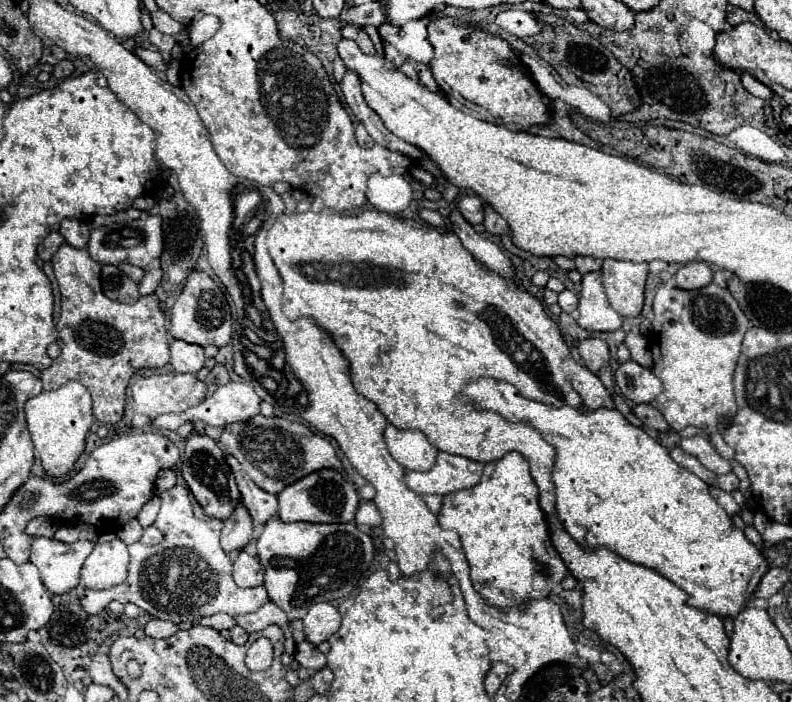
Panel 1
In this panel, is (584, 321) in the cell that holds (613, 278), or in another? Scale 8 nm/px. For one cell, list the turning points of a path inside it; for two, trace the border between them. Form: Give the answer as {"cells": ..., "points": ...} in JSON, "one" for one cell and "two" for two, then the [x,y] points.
{"cells":"two","points":[[600,272],[604,290],[612,308],[620,316],[623,316],[625,321]]}

